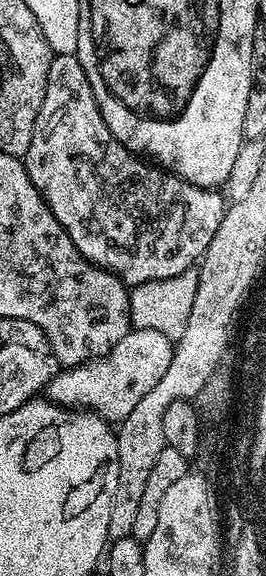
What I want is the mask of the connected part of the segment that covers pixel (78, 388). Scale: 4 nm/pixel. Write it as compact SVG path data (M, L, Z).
M130 329L127 336L103 357L93 358L83 365L66 367L54 373L46 386L46 397L68 408L91 409L105 421L120 422L131 414L142 397L151 392L167 372L173 359L174 343L155 329Z

